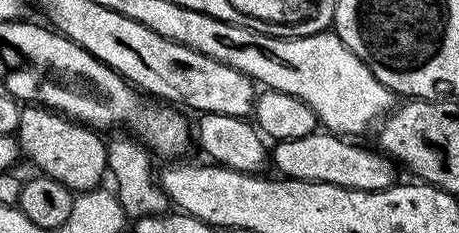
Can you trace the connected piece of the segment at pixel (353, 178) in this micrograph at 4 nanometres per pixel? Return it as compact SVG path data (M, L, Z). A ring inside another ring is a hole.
M319 130L304 138L277 141L272 148L272 164L282 171L279 173L283 177L292 180L311 180L369 192L391 188L396 183L395 161L371 148L361 148L358 142L351 142L329 130Z

